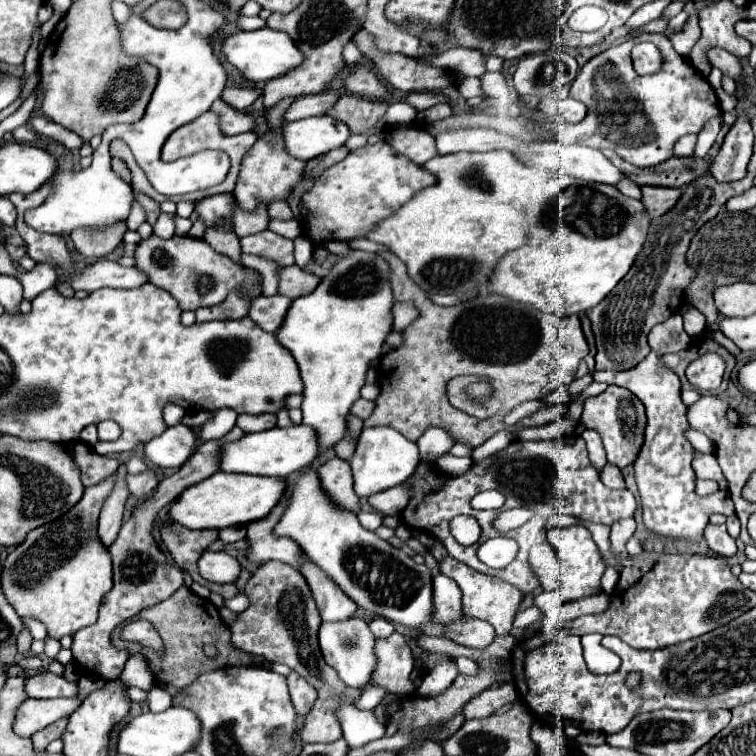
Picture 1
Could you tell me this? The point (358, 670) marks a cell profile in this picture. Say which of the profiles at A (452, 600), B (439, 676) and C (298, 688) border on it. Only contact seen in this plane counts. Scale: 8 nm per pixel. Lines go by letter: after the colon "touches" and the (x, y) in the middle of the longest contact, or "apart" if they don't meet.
A: apart
B: apart
C: apart

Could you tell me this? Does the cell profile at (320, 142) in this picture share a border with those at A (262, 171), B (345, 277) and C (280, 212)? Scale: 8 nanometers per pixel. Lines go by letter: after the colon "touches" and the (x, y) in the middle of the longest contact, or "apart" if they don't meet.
A: touches (285, 148)
B: apart
C: apart

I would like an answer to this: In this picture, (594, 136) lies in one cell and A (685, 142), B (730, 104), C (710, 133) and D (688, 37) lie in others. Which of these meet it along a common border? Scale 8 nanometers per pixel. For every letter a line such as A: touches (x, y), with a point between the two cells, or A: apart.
A: touches (680, 138)
B: touches (717, 101)
C: touches (707, 123)
D: touches (675, 50)

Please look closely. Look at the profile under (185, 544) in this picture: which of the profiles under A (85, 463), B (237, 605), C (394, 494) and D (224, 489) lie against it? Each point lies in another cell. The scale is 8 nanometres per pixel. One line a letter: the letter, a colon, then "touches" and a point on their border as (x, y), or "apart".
A: apart
B: apart
C: apart
D: touches (191, 528)

